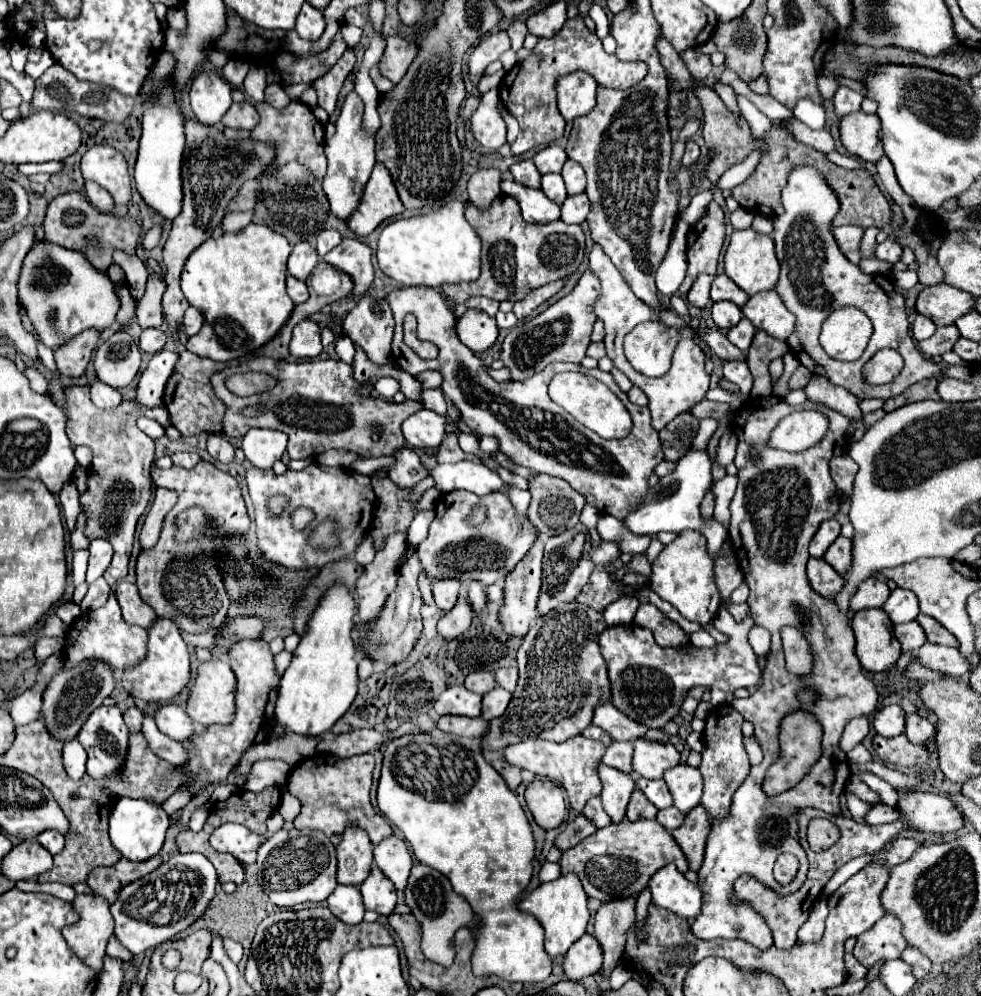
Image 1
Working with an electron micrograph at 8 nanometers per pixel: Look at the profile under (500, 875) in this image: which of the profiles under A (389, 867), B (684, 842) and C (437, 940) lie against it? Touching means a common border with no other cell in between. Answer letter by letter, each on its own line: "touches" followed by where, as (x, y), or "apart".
A: touches (407, 845)
B: apart
C: touches (451, 886)

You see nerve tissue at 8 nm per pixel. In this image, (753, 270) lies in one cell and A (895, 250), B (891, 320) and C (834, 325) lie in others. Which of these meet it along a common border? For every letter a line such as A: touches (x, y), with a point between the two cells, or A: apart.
A: apart
B: touches (778, 261)
C: apart

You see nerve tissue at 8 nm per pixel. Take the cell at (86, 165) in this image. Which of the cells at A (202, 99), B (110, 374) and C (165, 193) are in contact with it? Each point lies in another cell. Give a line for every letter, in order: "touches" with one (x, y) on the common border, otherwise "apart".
A: apart
B: apart
C: touches (132, 180)

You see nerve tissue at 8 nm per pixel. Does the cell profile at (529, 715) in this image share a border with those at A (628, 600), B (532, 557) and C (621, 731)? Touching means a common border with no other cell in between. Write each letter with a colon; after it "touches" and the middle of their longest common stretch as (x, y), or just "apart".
A: touches (605, 619)
B: touches (530, 626)
C: touches (593, 712)

